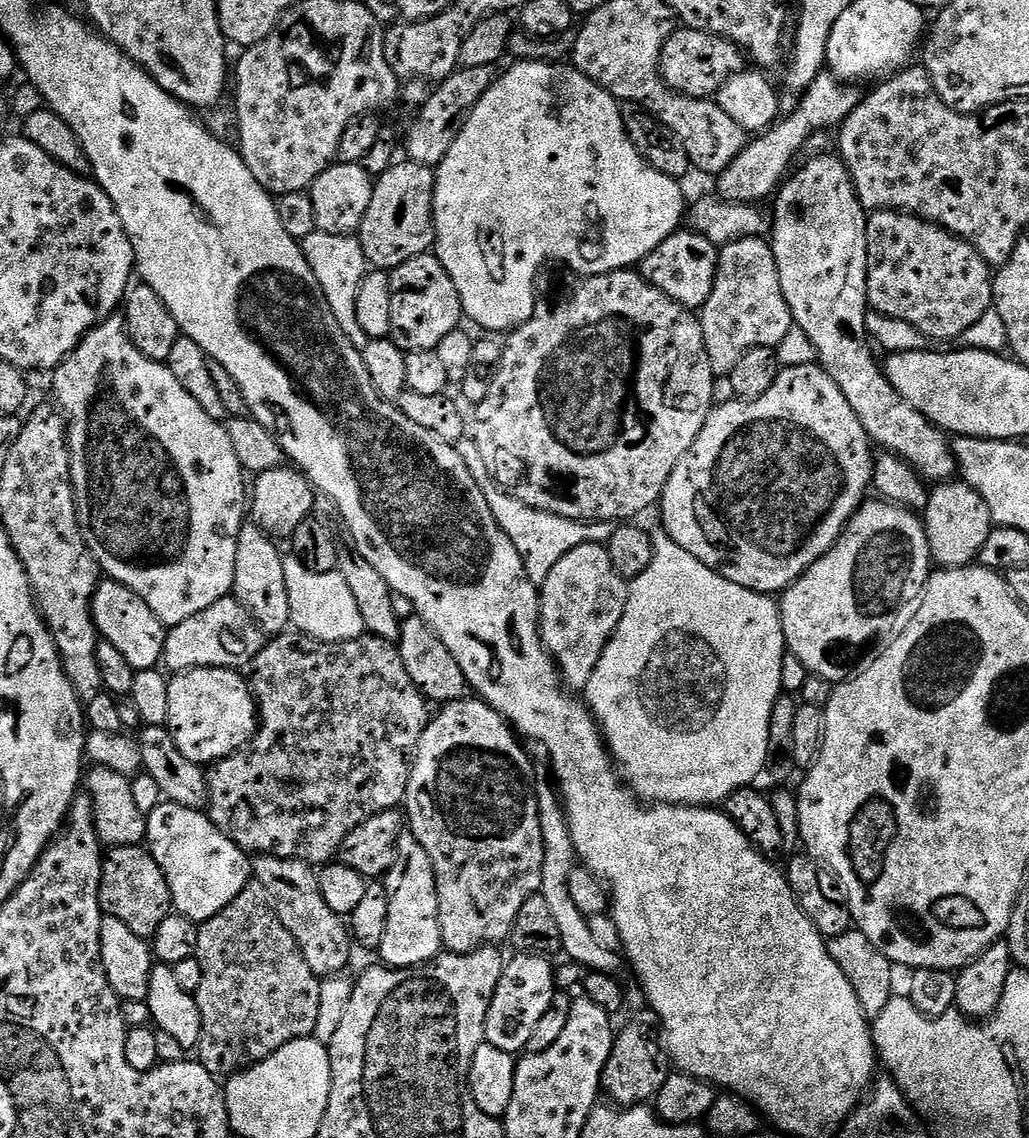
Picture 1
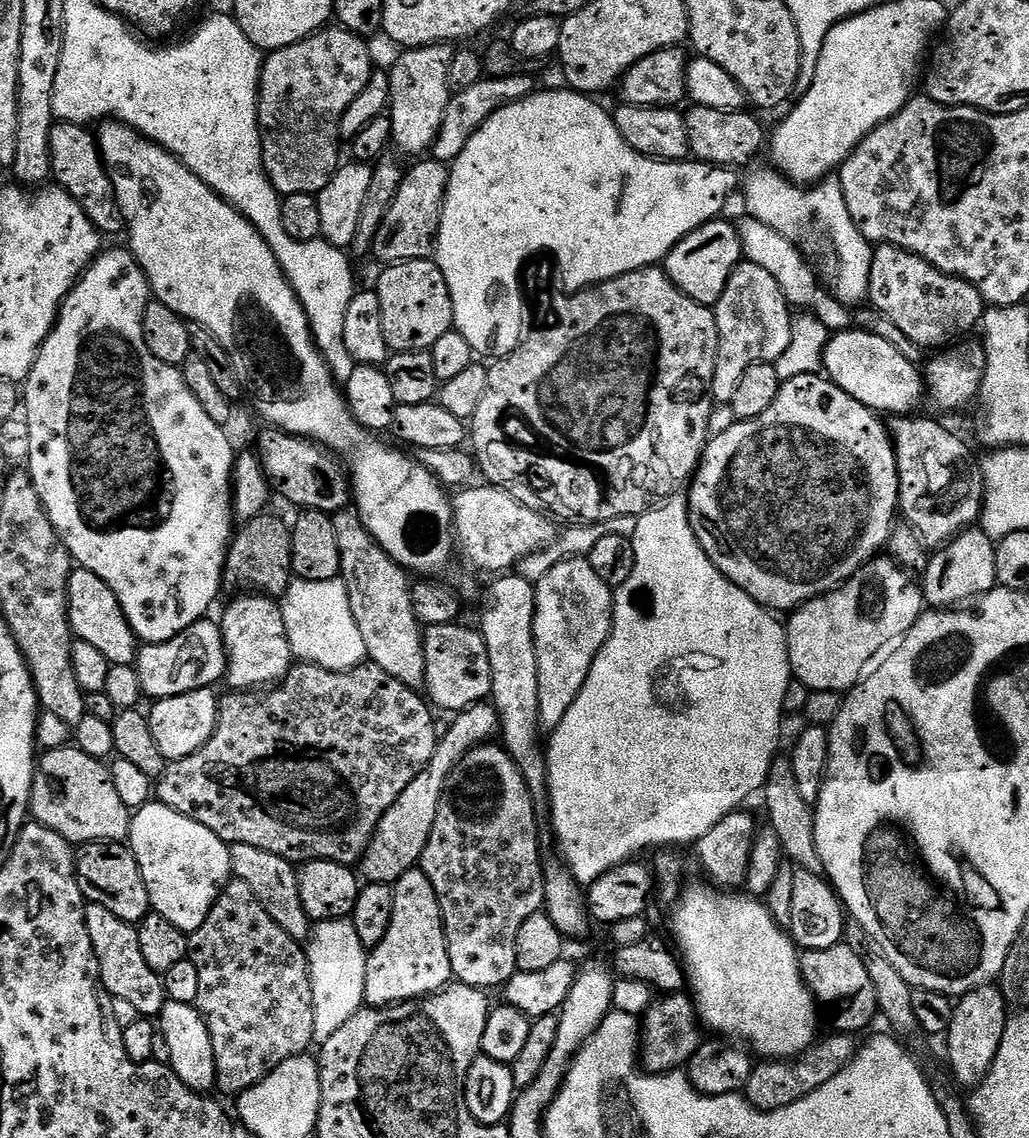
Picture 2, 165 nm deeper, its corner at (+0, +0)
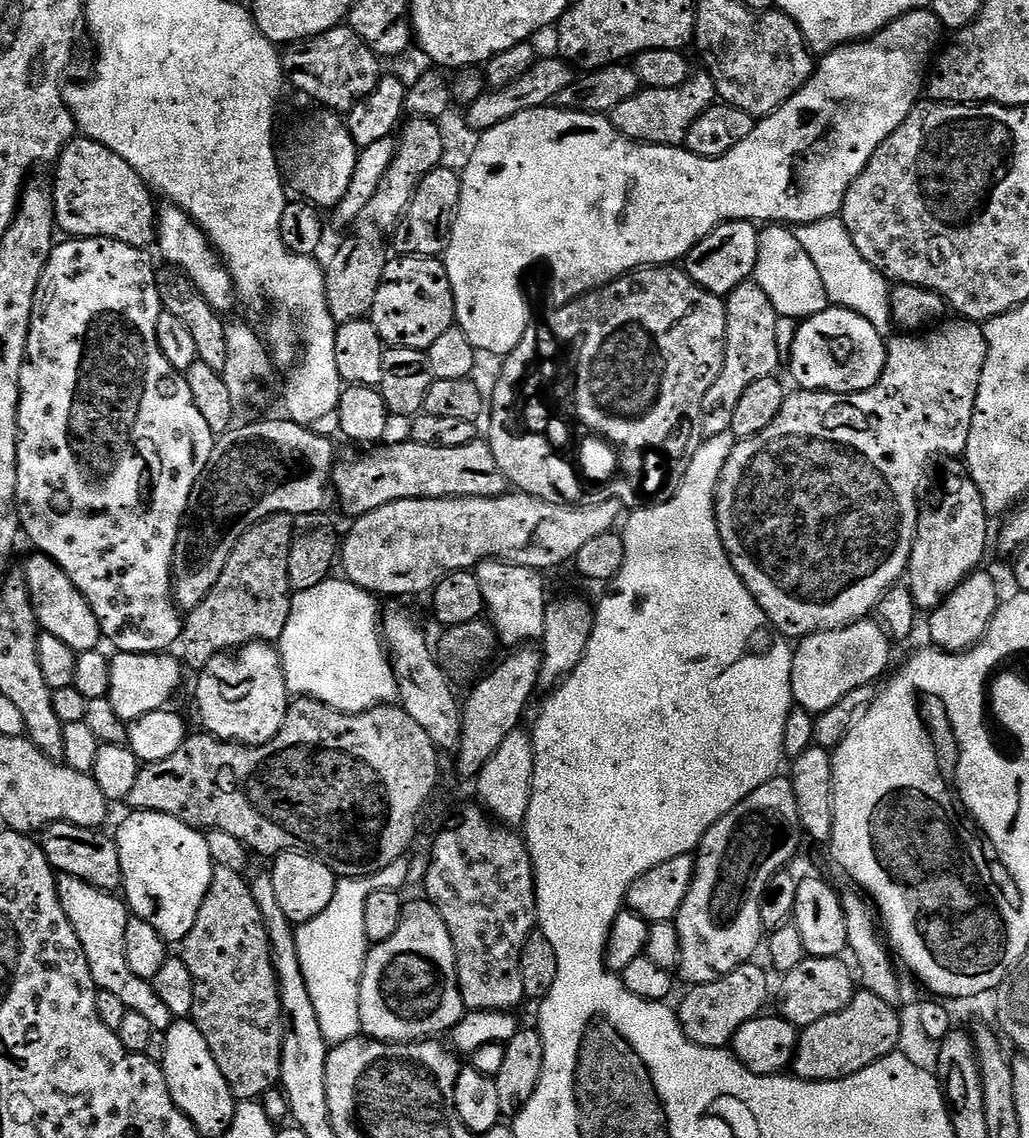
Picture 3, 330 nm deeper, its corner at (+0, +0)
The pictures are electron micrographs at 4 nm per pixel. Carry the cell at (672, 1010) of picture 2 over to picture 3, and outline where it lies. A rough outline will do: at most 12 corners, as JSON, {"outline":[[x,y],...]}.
{"outline":[[749,962],[689,987],[686,1038],[727,1049],[765,1011],[769,973]]}

